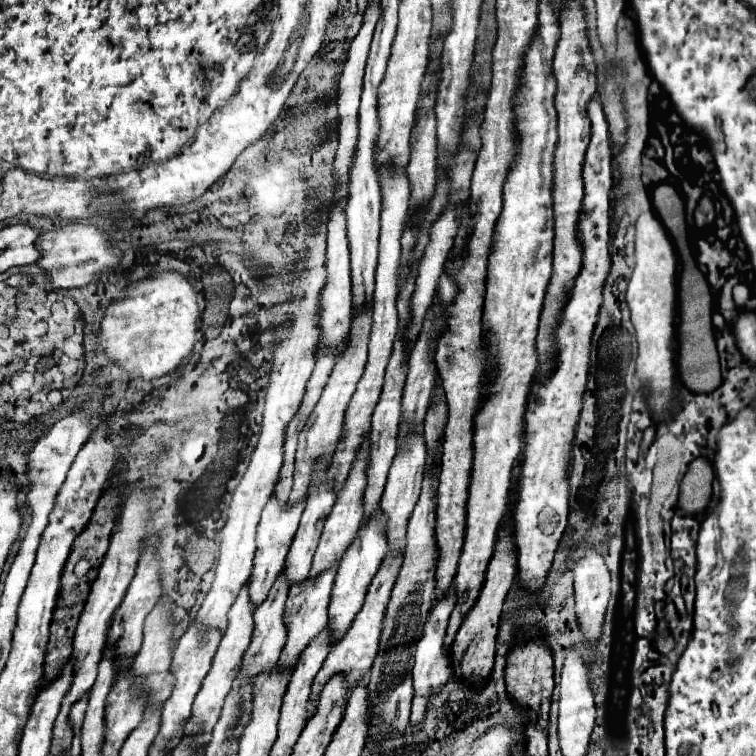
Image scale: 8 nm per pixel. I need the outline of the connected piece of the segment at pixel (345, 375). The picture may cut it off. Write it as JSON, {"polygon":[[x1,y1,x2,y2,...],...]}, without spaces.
{"polygon":[[364,303,362,309,354,309,352,317,352,329,348,339,348,349,344,355,336,361,328,383,322,391,322,397,318,399,312,415,308,417,304,429,300,431,298,439,298,451,296,451,296,471,294,471,294,487,290,497,300,497,300,493,308,493,310,487,310,475,314,471,314,463,320,457,320,453,334,453,336,441,340,439,340,429,344,425,344,413,350,403,352,393,356,391,356,385,364,373,366,361,368,361,368,339,370,339,370,327,372,327,372,305]]}

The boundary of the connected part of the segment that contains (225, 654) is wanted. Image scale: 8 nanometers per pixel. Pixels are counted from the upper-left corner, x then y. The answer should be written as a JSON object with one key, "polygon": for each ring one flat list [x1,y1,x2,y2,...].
{"polygon":[[246,583,240,589,240,593,238,593,238,597,236,597,236,601,234,601,234,605,232,605,232,609,228,613,228,629,226,629,226,633,224,633,224,637,220,641,220,647,218,647,218,651,216,651,216,655,212,659,212,667,210,667,210,671,208,671,204,683,202,683,202,689,194,699,192,717,190,717,190,721,186,725,186,731,184,731,186,737,200,723,200,727,204,729,204,741,210,741,210,733,212,733,218,717,220,717,220,705,224,703,224,697,228,695,228,689,230,689,230,685,232,685,232,681,234,681,234,677,236,677,236,673,238,673,238,669,242,665,242,657,244,657,246,649,250,647,252,633,254,633,254,617,252,615,254,615,254,605,250,601,248,583]]}

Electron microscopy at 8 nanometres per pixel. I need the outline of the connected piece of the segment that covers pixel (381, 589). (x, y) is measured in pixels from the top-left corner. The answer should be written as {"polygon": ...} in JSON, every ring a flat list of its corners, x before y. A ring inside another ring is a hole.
{"polygon":[[388,549,382,563,380,563,380,569,376,571,370,587,368,587,368,593,366,593,366,599,364,599,364,605,362,609,358,611,358,615,354,617,350,629,344,633,344,637,340,641,336,641,332,645,332,651,328,653,322,669,318,671,316,679,314,681,320,681,320,685,324,687,324,683,328,681,328,677,332,677,332,673,340,673,344,671,344,675,348,677,348,687,354,687,360,679,364,679,364,675,368,673,368,669,372,667,374,663,374,657,378,653,378,645,380,645,380,637,382,637,382,627,384,627,384,615,386,615,386,607,388,607,388,601,390,601,390,593,392,593,392,587,396,583,396,577,398,577,398,571,400,571,400,565,402,565,402,559,404,555,396,549]]}

